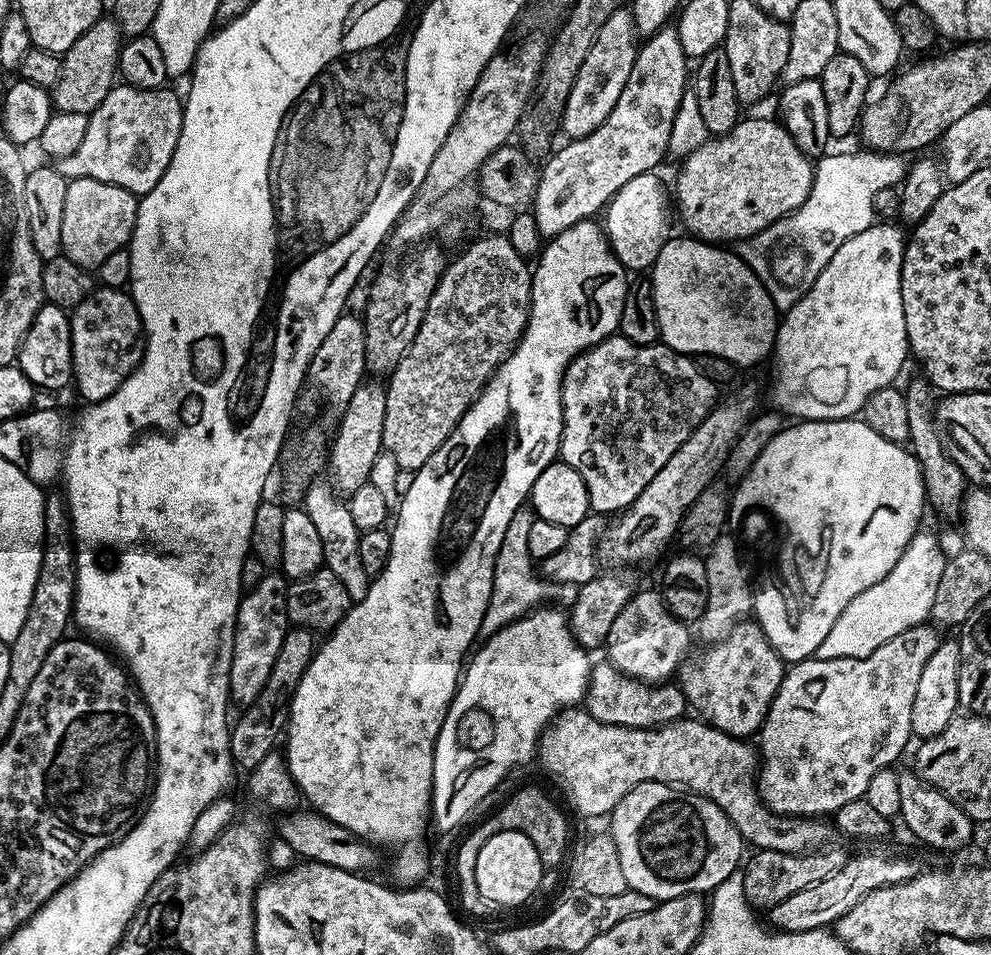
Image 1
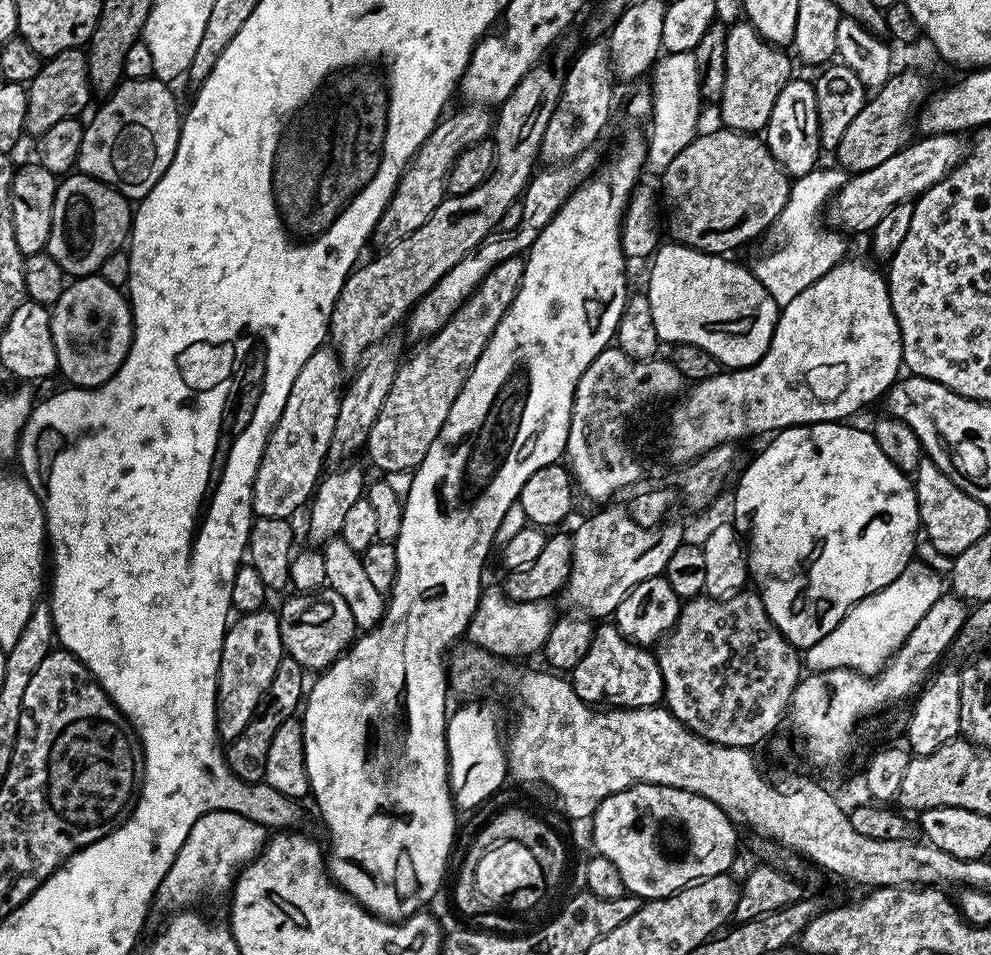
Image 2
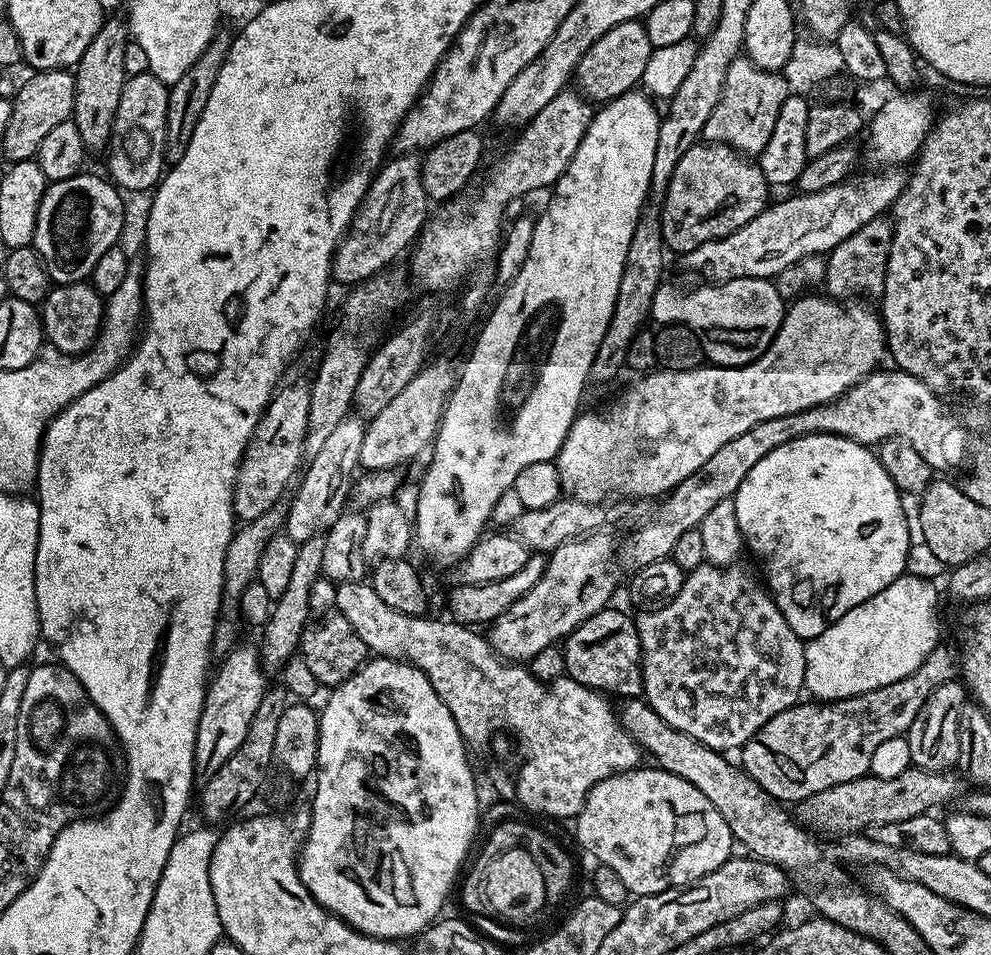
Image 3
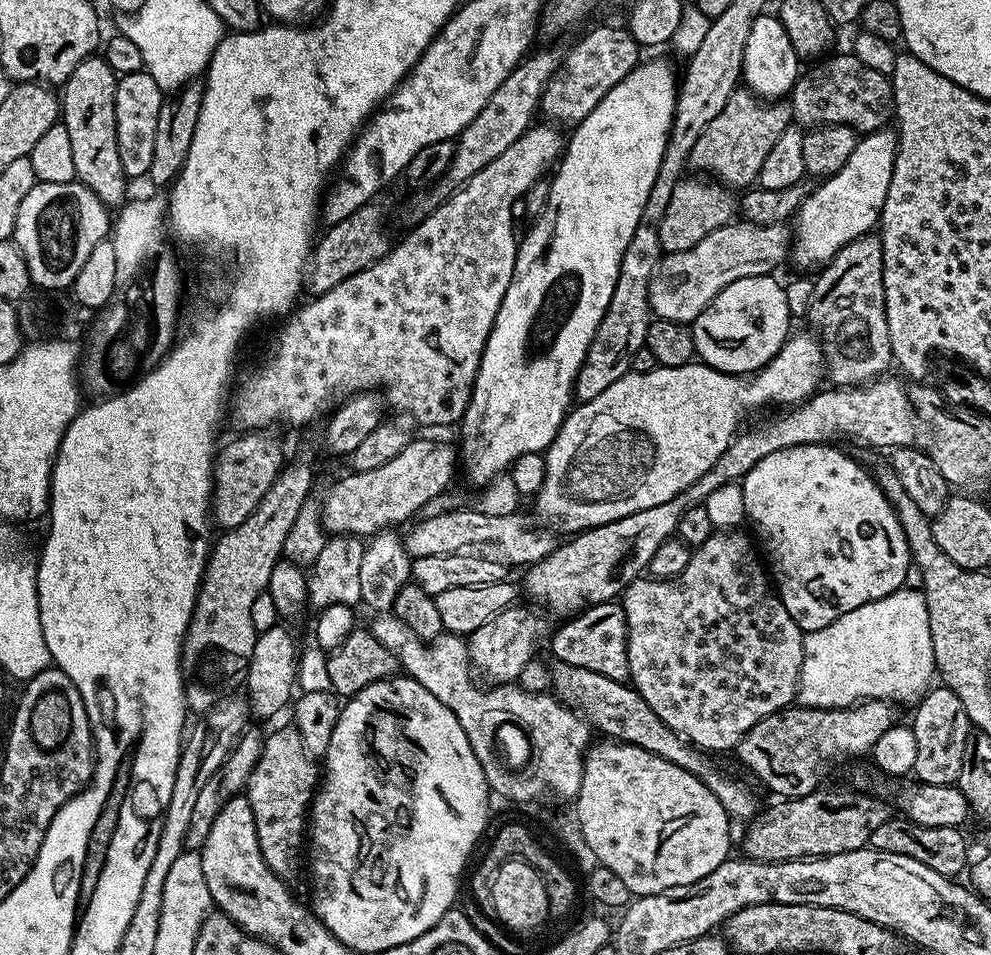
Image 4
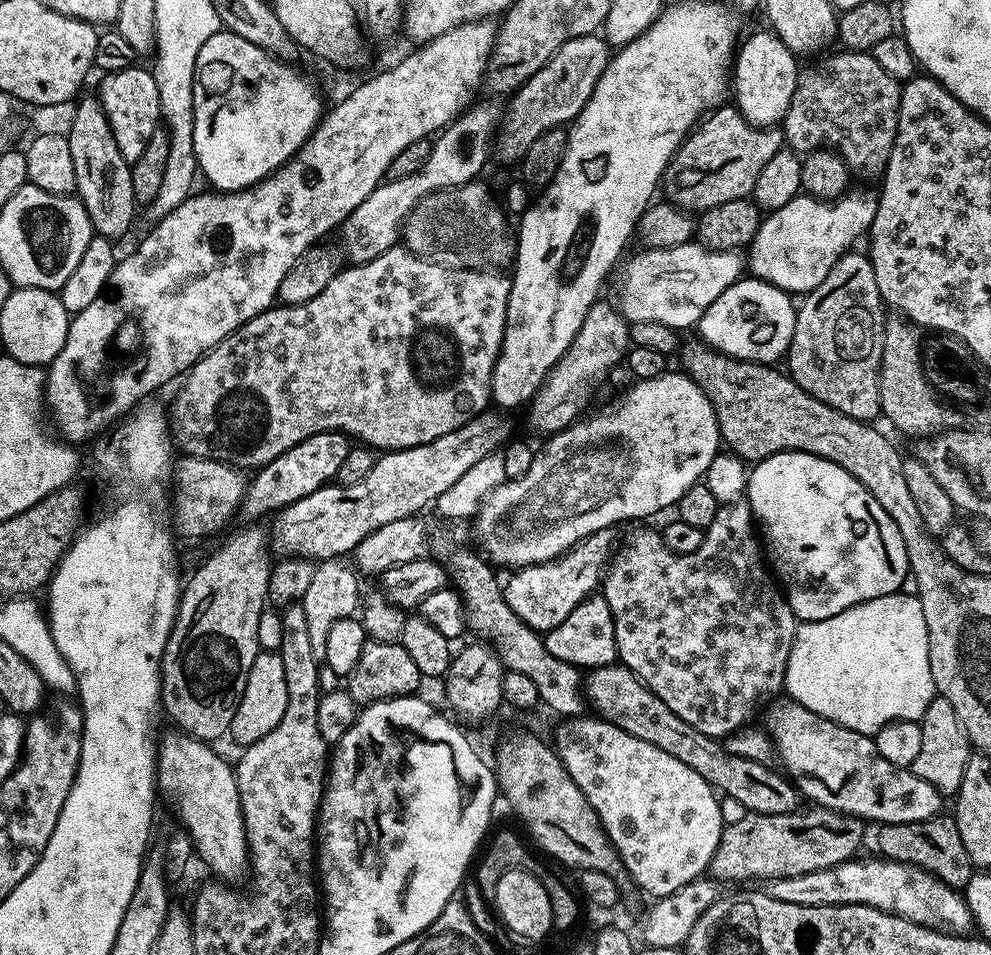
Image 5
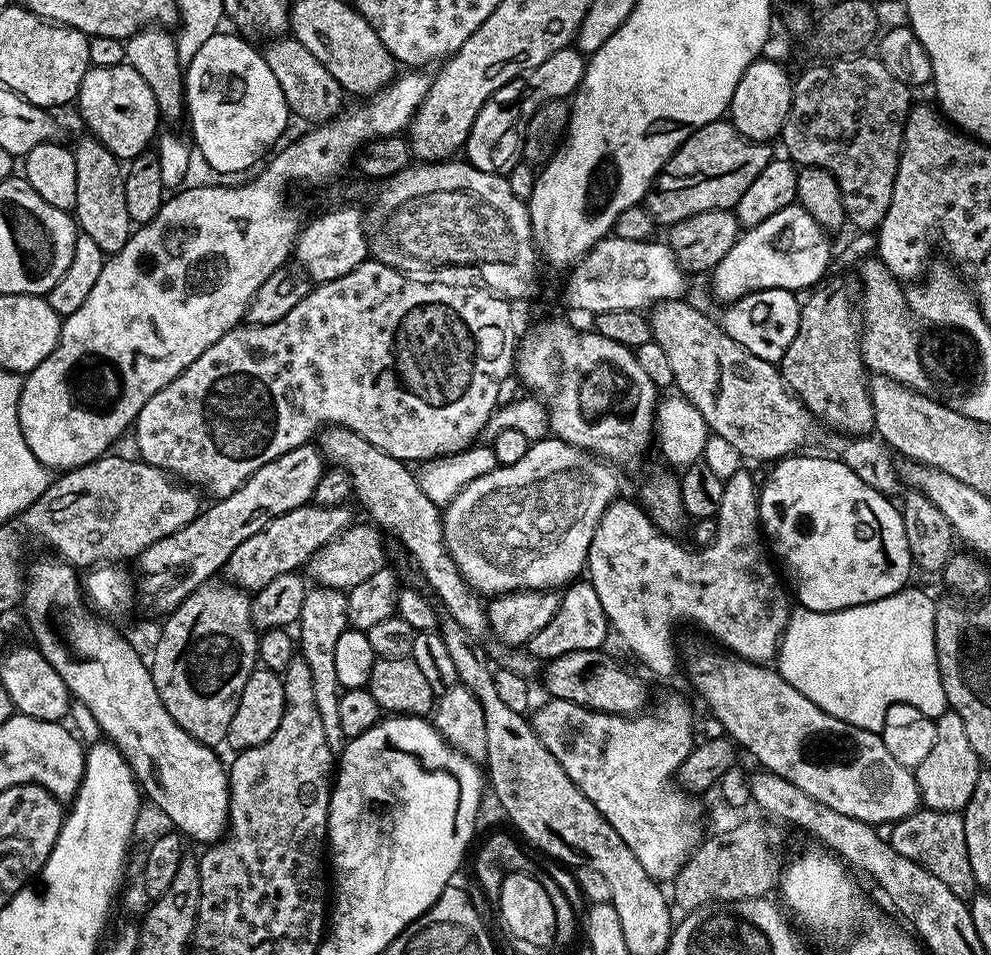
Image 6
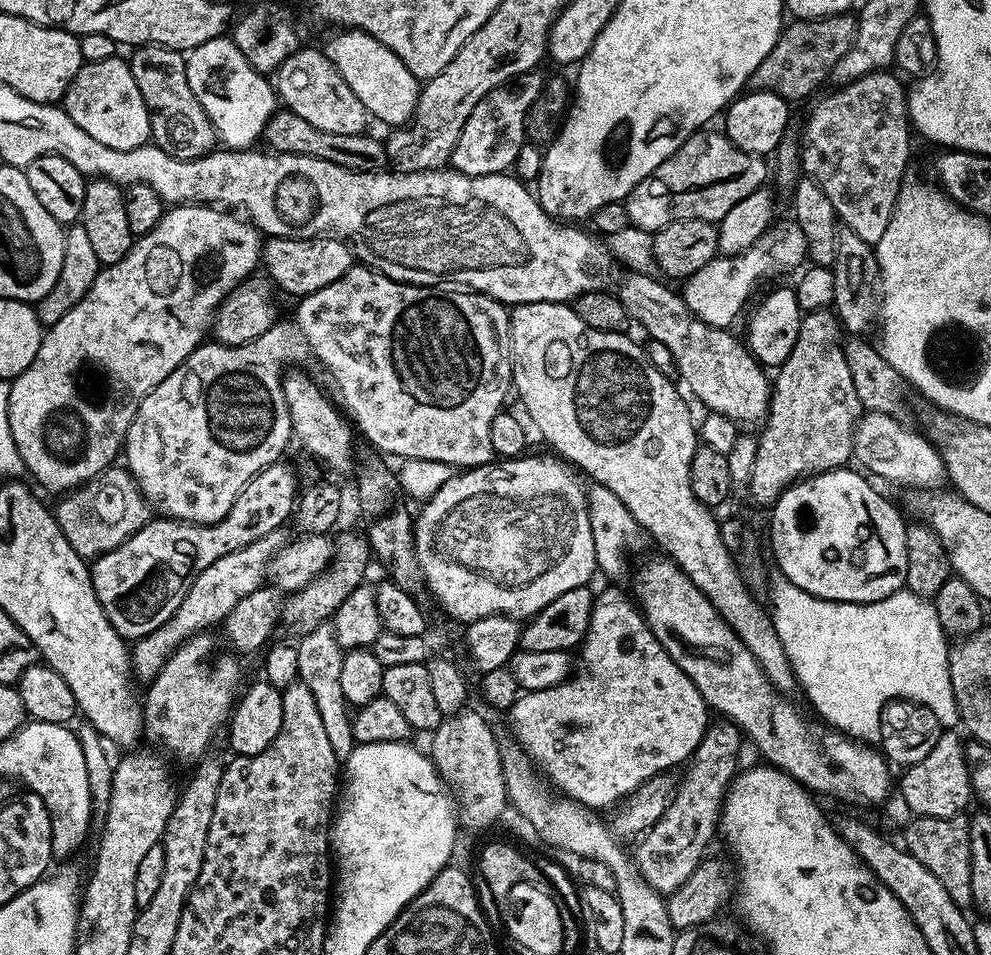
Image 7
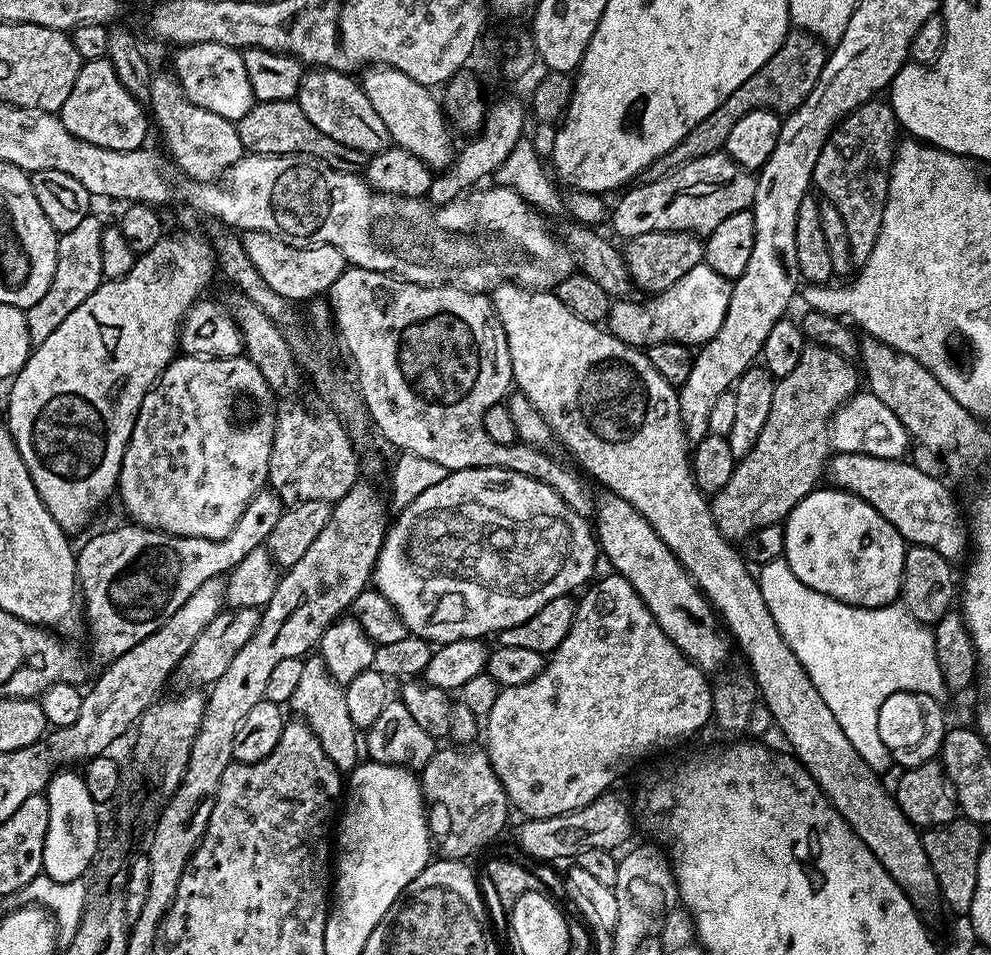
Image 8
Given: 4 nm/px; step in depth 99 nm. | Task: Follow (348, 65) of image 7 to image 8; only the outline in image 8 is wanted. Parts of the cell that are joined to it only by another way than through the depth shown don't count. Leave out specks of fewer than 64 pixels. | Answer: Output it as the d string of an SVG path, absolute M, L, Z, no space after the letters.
M384 64L369 67L363 76L363 90L389 130L392 144L402 150L410 150L410 154L433 170L448 167L454 157L454 148L452 150L452 140L444 129L446 116L441 101L432 97L433 89L427 84L414 82L414 78L402 74L402 70L387 68Z

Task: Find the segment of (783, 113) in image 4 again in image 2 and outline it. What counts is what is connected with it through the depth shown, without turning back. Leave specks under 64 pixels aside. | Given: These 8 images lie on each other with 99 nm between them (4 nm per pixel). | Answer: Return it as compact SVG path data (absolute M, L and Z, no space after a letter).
M747 22L731 25L726 34L726 86L722 88L722 98L718 102L720 120L725 129L734 132L760 134L770 122L770 110L782 94L782 86L793 79L793 57L787 56L783 47L769 44L754 26Z

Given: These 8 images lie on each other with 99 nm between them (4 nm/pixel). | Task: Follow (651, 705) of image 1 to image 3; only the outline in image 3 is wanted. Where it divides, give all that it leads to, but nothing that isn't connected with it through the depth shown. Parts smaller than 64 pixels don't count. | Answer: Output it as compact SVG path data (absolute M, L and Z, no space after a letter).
M616 606L602 609L598 614L586 618L582 626L578 626L563 641L564 670L571 680L577 680L582 686L594 688L609 697L636 698L644 690L644 669L640 663L640 639L636 629L635 619L624 612L619 612Z

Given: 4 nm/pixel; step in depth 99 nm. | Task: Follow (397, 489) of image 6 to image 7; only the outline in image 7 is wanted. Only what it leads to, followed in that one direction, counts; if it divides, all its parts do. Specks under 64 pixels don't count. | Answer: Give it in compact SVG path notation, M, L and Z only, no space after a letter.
M288 370L285 371L283 378L286 406L290 410L295 443L300 443L314 459L321 460L326 467L333 468L336 472L350 471L352 451L356 448L358 436L349 417L335 403L332 405L328 401L327 394L306 373Z

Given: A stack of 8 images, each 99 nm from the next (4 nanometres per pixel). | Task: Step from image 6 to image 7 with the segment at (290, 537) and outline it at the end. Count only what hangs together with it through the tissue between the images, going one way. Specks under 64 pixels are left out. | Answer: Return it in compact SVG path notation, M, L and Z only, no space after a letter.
M287 527L279 528L238 550L222 554L218 562L210 562L210 566L206 566L206 570L202 570L202 574L194 578L194 586L190 586L186 598L182 598L182 606L174 610L171 618L162 622L158 630L146 634L131 645L135 679L151 682L158 674L158 670L162 670L170 654L178 650L178 646L182 646L197 632L211 629L213 627L211 624L223 625L230 610L234 610L234 606L238 606L238 602L242 602L246 594L254 594L254 590L265 587L268 580L268 563L275 558L278 550L282 550L285 544L289 543L288 531Z

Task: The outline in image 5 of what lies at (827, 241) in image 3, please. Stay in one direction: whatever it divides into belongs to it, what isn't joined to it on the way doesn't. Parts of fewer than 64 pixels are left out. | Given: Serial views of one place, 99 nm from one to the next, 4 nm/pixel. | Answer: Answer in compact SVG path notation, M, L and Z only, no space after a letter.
M689 242L682 246L670 246L666 250L644 248L624 268L620 276L620 300L618 307L625 320L632 324L638 322L662 322L662 326L670 326L683 330L699 325L714 298L722 294L727 288L741 279L746 272L746 260L739 251L710 250L699 242Z

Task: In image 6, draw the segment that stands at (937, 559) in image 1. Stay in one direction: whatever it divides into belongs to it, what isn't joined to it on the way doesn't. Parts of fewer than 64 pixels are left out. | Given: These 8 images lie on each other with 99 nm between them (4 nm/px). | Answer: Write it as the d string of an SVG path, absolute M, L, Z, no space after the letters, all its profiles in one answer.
M905 587L904 591L890 594L878 602L843 608L837 612L815 612L809 608L797 607L789 615L784 637L780 639L778 670L782 674L782 678L786 678L786 682L790 682L790 686L794 686L794 690L806 694L806 698L810 698L810 702L814 702L814 706L826 710L826 714L834 714L834 718L842 718L842 722L850 722L850 726L858 726L862 730L870 730L871 732L883 733L886 710L895 704L909 704L914 706L914 710L933 718L949 711L946 690L942 690L942 678L938 670L936 643L934 642L934 614L936 613L937 601L931 600L926 593L919 592L918 589L912 587Z

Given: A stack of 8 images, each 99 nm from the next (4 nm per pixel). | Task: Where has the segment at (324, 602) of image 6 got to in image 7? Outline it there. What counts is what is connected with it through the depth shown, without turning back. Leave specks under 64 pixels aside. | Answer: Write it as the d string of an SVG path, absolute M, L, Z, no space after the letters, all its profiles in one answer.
M331 623L318 624L315 628L307 629L303 635L295 645L298 650L298 680L307 686L310 694L314 694L314 706L318 706L322 727L326 729L330 741L330 750L334 750L337 761L343 762L350 758L357 746L352 729L350 705L342 694L342 658L345 649L341 648L336 629Z

